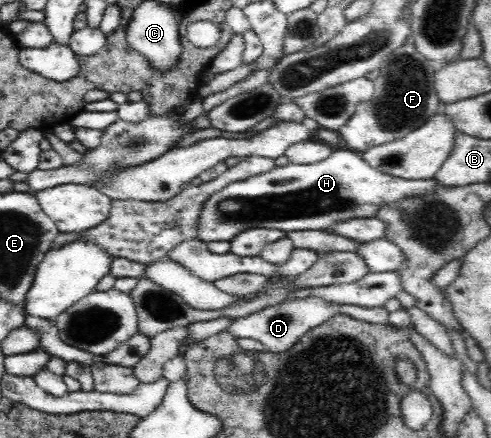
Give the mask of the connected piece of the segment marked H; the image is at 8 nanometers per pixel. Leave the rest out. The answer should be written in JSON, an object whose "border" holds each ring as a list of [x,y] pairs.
{"border":[[[346,149],[334,150],[325,161],[316,164],[295,165],[290,163],[285,167],[276,167],[266,173],[249,177],[244,181],[234,181],[226,185],[222,191],[210,195],[200,211],[198,225],[198,238],[202,241],[230,241],[238,233],[246,229],[265,228],[278,229],[282,232],[302,232],[311,230],[324,230],[336,223],[349,221],[355,218],[377,217],[378,209],[386,203],[400,201],[404,197],[418,197],[428,194],[440,187],[440,182],[432,180],[407,180],[382,173],[366,161],[358,153]]]}

